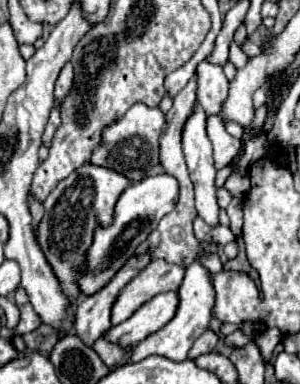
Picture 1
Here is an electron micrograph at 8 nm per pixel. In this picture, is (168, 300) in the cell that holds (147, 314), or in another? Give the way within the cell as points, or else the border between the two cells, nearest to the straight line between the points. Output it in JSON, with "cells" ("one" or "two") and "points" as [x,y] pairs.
{"cells":"one","points":[[157,307]]}

